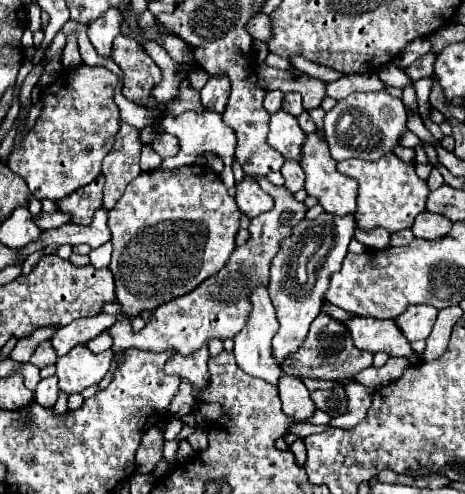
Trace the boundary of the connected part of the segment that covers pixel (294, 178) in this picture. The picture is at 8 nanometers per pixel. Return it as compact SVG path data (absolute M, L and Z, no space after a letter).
M286 161L284 163L284 167L280 169L280 173L284 175L284 179L286 179L286 189L290 191L290 193L296 193L296 191L300 191L302 187L304 187L304 171L302 171L302 167L300 167L300 163L294 163L294 161Z

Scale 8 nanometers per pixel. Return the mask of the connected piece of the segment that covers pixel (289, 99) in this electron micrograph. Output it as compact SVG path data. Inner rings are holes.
M286 93L284 95L284 101L282 101L282 109L294 117L298 117L304 107L302 107L302 99L300 99L300 93Z

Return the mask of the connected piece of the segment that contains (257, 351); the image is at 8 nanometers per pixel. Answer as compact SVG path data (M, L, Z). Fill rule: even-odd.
M254 287L252 289L252 295L250 295L250 303L252 303L252 311L248 315L248 323L244 325L244 331L240 331L240 335L234 335L236 363L248 375L262 377L268 383L278 385L278 379L282 375L282 369L276 365L276 361L272 357L272 337L278 331L278 321L276 321L274 307L272 307L272 301L268 297L266 287Z

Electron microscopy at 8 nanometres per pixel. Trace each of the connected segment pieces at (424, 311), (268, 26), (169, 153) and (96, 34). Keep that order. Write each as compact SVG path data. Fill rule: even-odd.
M412 305L408 307L404 313L400 313L394 321L400 327L400 331L404 333L404 337L412 343L416 339L428 339L434 321L436 321L436 307L428 307L428 305Z
M258 13L250 23L248 23L248 31L250 35L260 41L260 43L268 43L268 39L272 37L272 23L264 13Z
M156 133L156 137L150 141L150 147L162 157L174 157L178 153L178 139L170 133Z
M108 9L104 15L100 15L100 19L94 19L88 25L88 39L100 55L110 57L112 41L116 35L120 35L120 23L122 13L118 9Z

